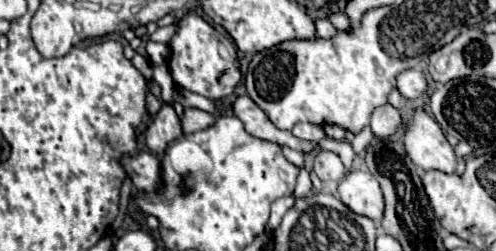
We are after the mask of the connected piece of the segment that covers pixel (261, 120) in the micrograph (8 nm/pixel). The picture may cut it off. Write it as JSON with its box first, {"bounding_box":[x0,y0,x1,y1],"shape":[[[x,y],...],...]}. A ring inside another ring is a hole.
{"bounding_box":[232,94,314,152],"shape":[[[248,94],[236,98],[236,102],[232,104],[232,112],[234,112],[234,116],[238,116],[242,120],[246,132],[256,136],[256,138],[260,138],[260,140],[286,144],[286,146],[290,146],[290,148],[294,148],[298,152],[308,152],[308,150],[314,148],[314,142],[298,140],[288,130],[278,130],[270,122],[270,118],[252,102],[252,98]]]}

